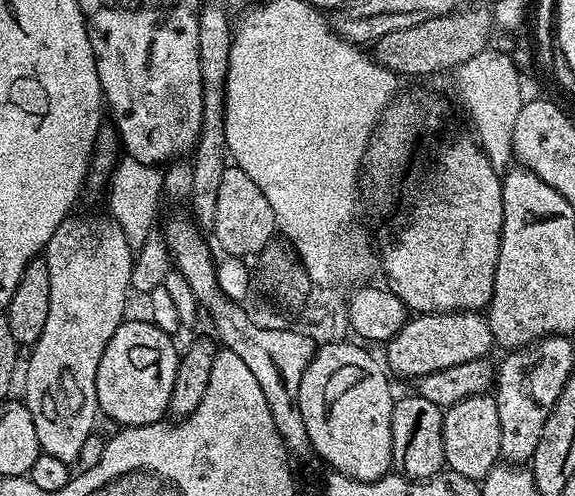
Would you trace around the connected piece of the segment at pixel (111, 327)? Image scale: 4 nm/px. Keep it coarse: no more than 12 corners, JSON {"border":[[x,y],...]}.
{"border":[[112,217],[52,232],[25,359],[41,453],[77,463],[135,251]]}

